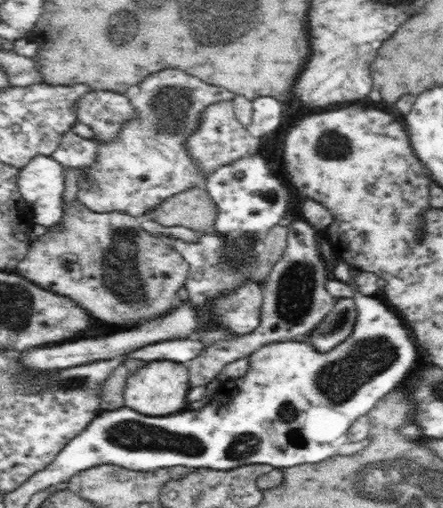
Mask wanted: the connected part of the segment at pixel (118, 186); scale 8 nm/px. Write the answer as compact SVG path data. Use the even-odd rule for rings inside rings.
M162 68L137 86L130 86L124 95L133 102L133 110L137 110L137 122L125 126L113 146L95 142L95 162L82 171L85 182L80 182L76 198L93 213L123 211L144 218L167 198L195 187L205 187L207 180L197 174L197 161L189 162L189 154L185 154L185 134L199 124L206 107L219 101L231 102L235 94L205 84L199 76L183 68Z

